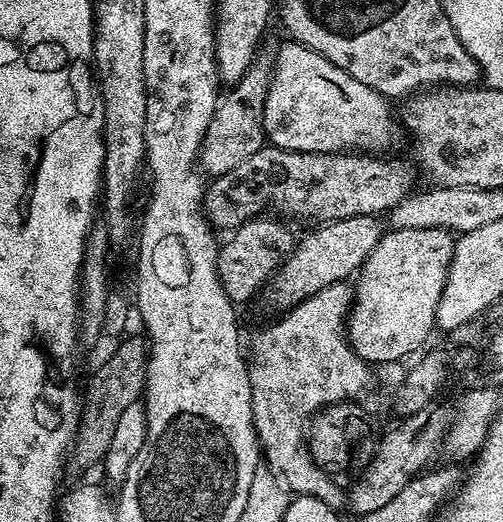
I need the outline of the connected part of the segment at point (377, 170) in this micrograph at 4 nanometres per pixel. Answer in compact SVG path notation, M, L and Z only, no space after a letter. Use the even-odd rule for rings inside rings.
M267 144L247 156L234 170L216 175L208 183L203 209L214 227L223 226L227 230L260 215L267 206L283 210L286 219L314 218L317 224L360 214L375 216L414 193L416 187L414 163L389 157L393 156L374 156L369 152L304 153Z

